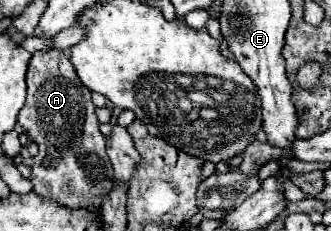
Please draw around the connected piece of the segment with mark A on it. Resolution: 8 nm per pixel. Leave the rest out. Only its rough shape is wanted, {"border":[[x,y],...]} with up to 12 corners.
{"border":[[36,52],[18,124],[42,198],[100,210],[114,170],[90,90]]}

